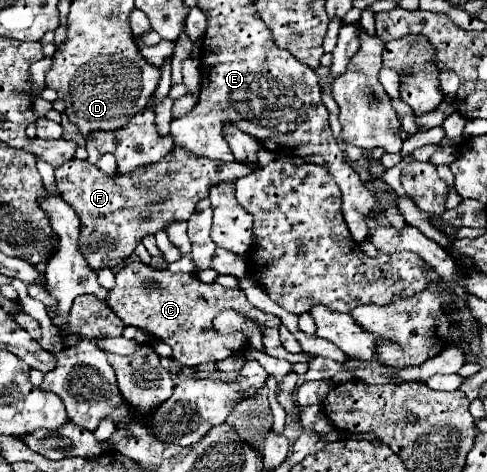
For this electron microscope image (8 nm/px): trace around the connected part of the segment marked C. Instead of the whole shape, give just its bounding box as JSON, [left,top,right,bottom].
[107,256,279,366]

